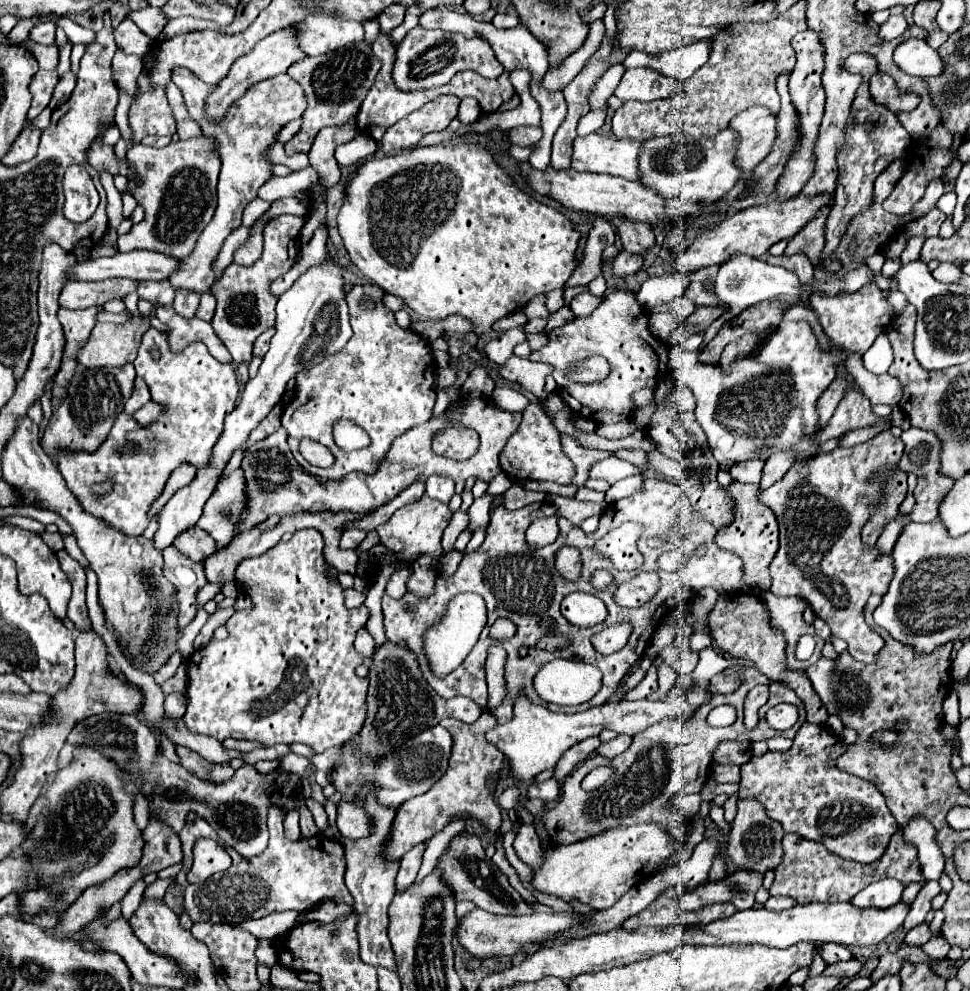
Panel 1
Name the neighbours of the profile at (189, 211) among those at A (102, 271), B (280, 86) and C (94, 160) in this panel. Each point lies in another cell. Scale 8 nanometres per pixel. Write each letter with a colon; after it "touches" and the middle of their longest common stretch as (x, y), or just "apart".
A: touches (151, 250)
B: touches (215, 193)
C: touches (128, 167)

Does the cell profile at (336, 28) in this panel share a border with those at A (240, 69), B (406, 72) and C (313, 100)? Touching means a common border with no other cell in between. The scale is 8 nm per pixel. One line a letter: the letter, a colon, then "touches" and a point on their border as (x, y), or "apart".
A: touches (298, 42)
B: apart
C: touches (336, 50)

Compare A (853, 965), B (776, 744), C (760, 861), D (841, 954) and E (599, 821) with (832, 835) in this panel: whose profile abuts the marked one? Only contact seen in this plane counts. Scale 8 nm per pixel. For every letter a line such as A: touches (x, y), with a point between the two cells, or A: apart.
A: apart
B: touches (783, 751)
C: touches (765, 812)
D: apart
E: touches (798, 729)

